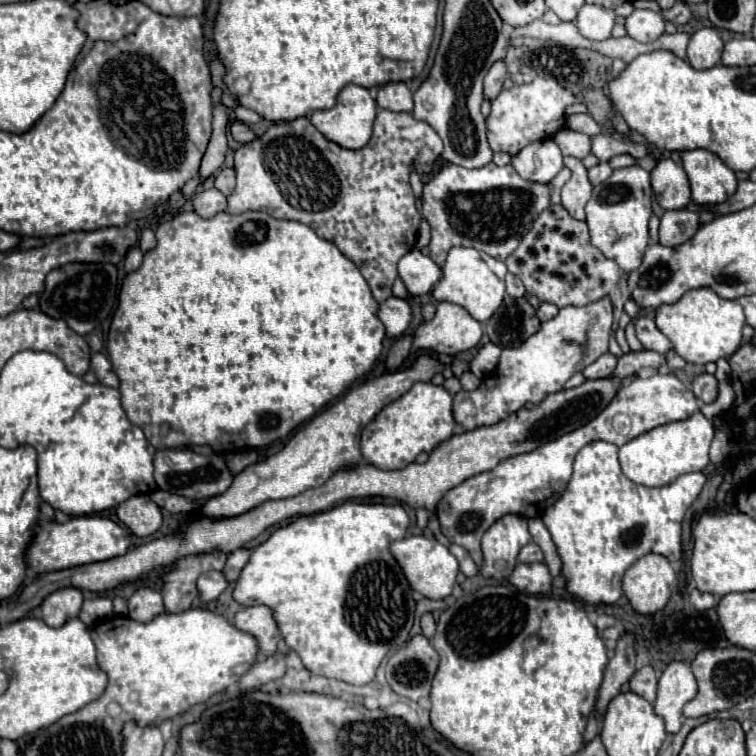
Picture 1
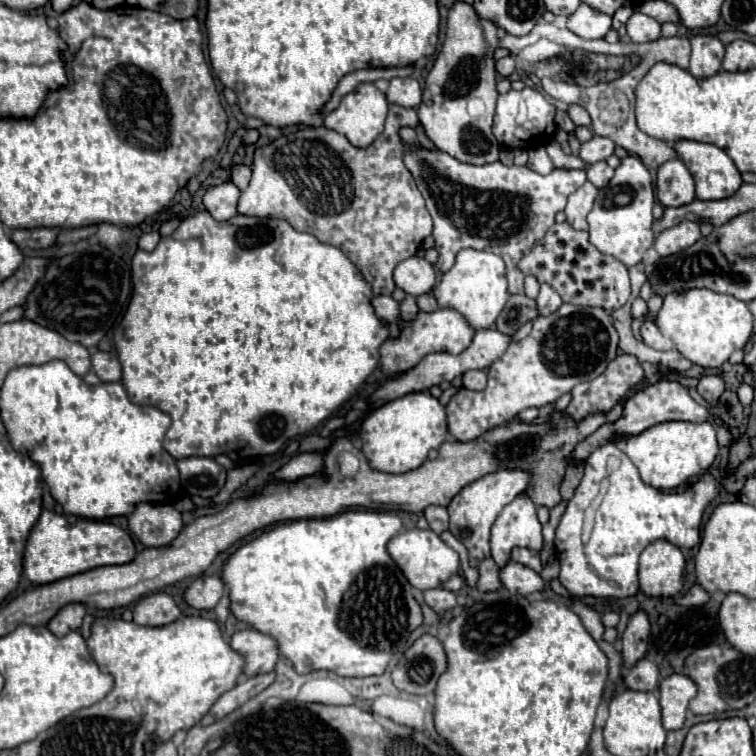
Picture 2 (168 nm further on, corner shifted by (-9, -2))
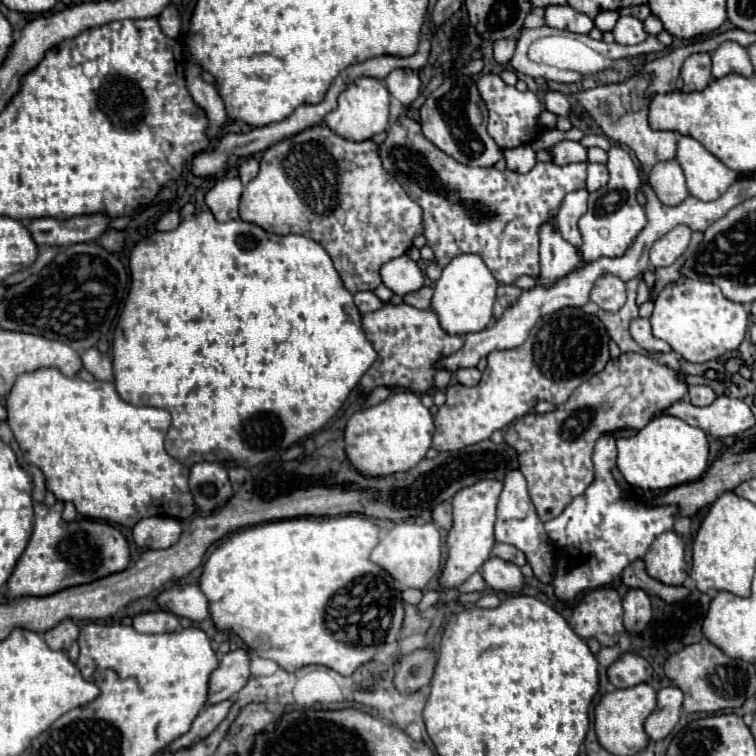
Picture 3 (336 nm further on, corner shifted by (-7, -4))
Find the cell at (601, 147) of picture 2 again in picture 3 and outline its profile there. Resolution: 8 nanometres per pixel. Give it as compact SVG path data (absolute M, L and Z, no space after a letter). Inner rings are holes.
M562 140L558 142L550 154L554 156L556 164L570 164L570 162L588 162L588 148L584 148L580 142Z

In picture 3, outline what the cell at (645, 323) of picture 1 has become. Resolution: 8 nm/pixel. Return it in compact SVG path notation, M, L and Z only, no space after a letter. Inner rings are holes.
M636 318L636 320L632 322L632 326L630 326L630 334L632 334L632 338L634 338L644 350L654 350L654 352L670 352L670 350L672 350L668 342L656 338L656 336L652 334L650 320L646 320L646 318Z

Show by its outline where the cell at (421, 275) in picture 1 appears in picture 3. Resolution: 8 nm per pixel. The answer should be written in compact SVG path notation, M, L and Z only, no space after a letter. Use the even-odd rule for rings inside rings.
M400 256L386 262L380 270L380 276L384 286L388 286L398 296L406 296L410 292L420 290L426 280L420 266L408 256Z

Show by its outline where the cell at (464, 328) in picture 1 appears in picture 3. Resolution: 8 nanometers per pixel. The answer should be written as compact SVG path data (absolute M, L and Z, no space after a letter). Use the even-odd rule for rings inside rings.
M390 302L384 304L380 310L362 316L364 334L374 346L378 360L370 366L370 370L362 376L360 386L368 394L376 386L394 386L406 388L416 394L424 394L432 390L434 378L434 354L448 356L458 352L464 346L464 338L458 334L448 334L442 330L436 312L430 310L416 310L414 306L400 304L392 306Z

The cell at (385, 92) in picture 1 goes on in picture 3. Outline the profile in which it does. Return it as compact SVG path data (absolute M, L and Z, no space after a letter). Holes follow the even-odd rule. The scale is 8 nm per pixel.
M394 70L392 74L388 74L384 84L386 84L388 92L396 100L400 100L404 106L412 104L420 92L420 78L412 70Z

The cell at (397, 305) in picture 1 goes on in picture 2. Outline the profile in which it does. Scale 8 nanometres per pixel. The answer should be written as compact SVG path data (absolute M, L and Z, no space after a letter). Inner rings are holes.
M374 296L370 304L372 304L378 318L392 324L392 338L398 336L398 318L400 318L398 302L392 296Z

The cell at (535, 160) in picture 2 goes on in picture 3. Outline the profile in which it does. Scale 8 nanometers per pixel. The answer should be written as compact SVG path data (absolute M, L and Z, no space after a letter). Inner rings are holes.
M518 146L516 150L504 150L504 158L508 168L514 172L530 172L538 162L532 146Z

